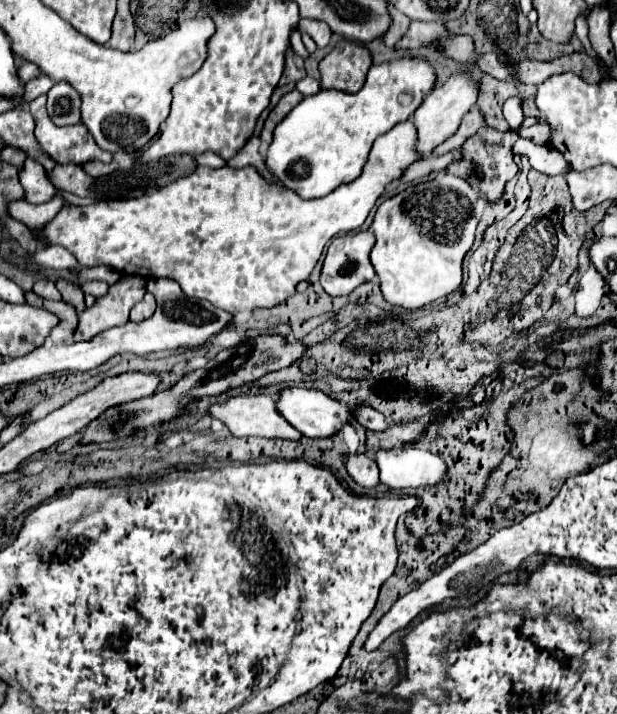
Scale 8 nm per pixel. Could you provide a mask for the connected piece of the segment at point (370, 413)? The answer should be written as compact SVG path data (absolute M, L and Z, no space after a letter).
M354 405L354 407L352 407L352 413L356 415L356 421L358 421L360 425L368 427L368 429L386 429L386 427L388 427L388 425L386 425L386 419L384 419L378 411L374 411L374 409L370 409L370 407Z

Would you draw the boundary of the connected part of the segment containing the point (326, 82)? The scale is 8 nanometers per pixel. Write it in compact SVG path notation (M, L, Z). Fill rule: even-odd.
M338 41L334 49L320 61L320 85L322 89L358 93L366 81L370 65L372 55L364 45Z

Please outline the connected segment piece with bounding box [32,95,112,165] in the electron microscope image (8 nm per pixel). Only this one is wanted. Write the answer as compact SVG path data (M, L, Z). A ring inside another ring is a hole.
M38 97L32 101L32 115L36 119L36 141L42 153L50 155L56 163L76 163L82 165L86 161L102 161L110 163L112 155L102 151L88 129L84 125L66 125L58 127L50 121L46 113L46 97Z

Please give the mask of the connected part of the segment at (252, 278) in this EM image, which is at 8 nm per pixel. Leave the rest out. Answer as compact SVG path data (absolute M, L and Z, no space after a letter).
M412 121L398 123L392 131L376 139L376 147L372 147L368 163L356 181L342 185L320 199L302 199L296 191L286 189L276 177L274 181L266 181L256 167L198 167L194 173L138 199L102 201L88 207L64 205L56 219L46 225L42 237L52 245L66 247L80 265L108 265L122 275L166 277L180 283L184 295L206 299L230 315L274 307L292 297L300 281L308 281L324 245L332 237L356 231L366 221L384 189L400 179L412 163L424 159L424 155L416 151L416 139L418 135Z

